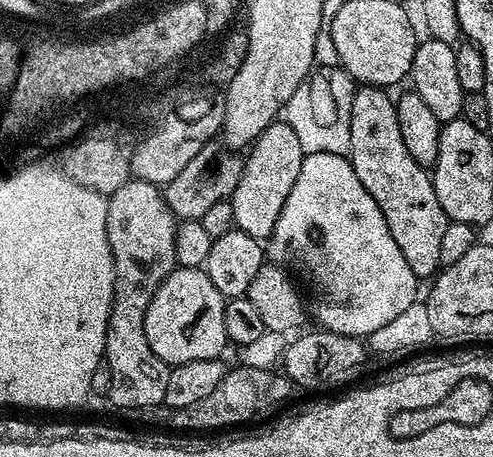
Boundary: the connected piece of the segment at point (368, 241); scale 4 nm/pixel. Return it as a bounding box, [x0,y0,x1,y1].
[267,154,419,339]

